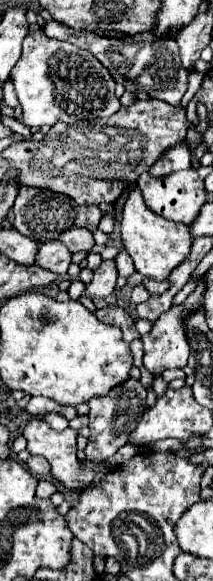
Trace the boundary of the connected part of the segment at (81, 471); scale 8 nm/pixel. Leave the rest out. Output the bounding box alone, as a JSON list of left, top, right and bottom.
[24,418,94,490]

